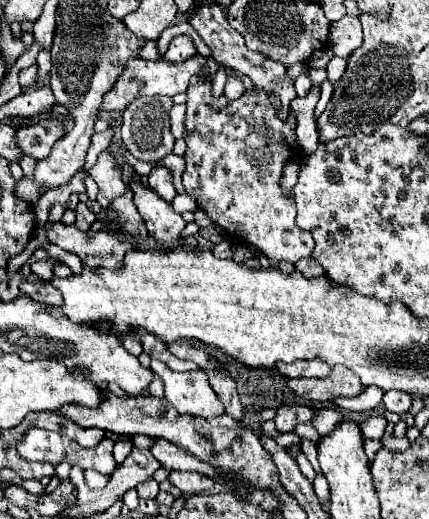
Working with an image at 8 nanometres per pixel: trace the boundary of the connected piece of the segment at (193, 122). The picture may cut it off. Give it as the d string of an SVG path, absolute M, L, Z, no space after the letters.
M196 77L194 85L190 85L184 121L184 139L188 143L188 151L184 155L186 171L182 175L182 185L186 193L196 197L198 209L202 209L216 225L220 225L234 241L254 245L272 263L282 259L296 263L304 257L310 257L314 251L314 239L310 233L300 231L296 225L294 201L282 197L280 191L280 175L286 161L290 161L290 157L298 157L294 129L294 113L290 113L286 123L278 121L276 111L262 89L246 91L238 101L228 101L226 97L214 99L210 81L204 77Z

